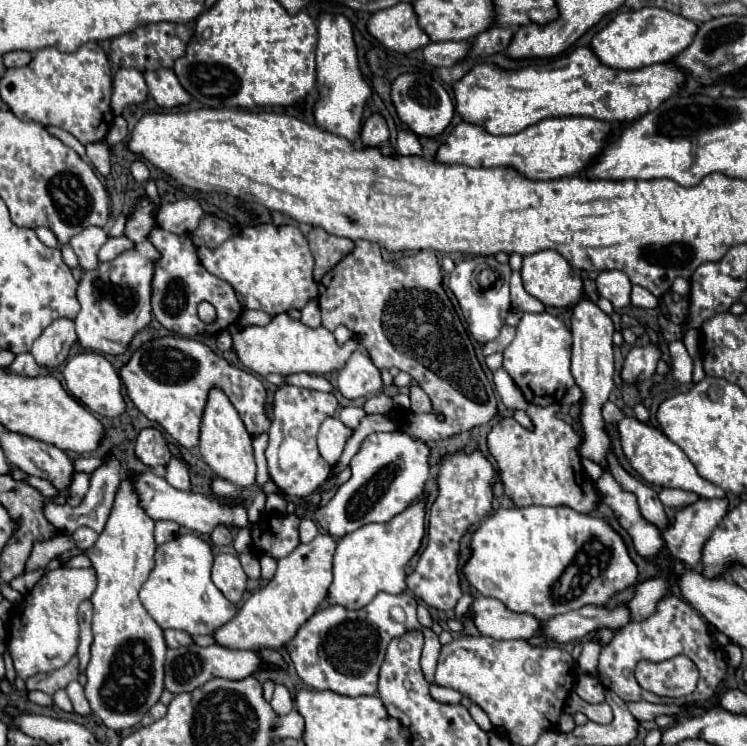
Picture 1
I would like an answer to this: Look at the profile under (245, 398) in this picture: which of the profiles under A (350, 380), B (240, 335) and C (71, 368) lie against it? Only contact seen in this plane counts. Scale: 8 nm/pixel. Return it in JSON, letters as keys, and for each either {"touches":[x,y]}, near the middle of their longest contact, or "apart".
{"A":"apart","B":{"touches":[247,370]},"C":{"touches":[120,380]}}

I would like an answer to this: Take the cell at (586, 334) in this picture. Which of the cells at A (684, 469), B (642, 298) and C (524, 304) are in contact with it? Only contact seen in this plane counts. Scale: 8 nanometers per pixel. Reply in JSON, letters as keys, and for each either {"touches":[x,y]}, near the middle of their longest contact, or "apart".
{"A":{"touches":[601,412]},"B":"apart","C":"apart"}

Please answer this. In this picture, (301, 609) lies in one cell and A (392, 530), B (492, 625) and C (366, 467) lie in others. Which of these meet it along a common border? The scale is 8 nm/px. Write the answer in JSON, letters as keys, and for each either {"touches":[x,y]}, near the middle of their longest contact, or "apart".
{"A":{"touches":[332,569]},"B":"apart","C":{"touches":[329,534]}}

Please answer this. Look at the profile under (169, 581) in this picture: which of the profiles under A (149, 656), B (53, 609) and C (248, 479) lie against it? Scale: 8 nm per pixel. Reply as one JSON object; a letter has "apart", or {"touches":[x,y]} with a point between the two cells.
{"A":{"touches":[140,589]},"B":"apart","C":"apart"}

